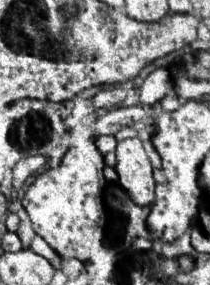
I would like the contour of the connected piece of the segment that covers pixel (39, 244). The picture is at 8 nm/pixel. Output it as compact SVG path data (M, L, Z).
M35 235L35 237L33 238L31 243L31 249L37 254L48 259L54 269L60 269L61 258L39 235Z

